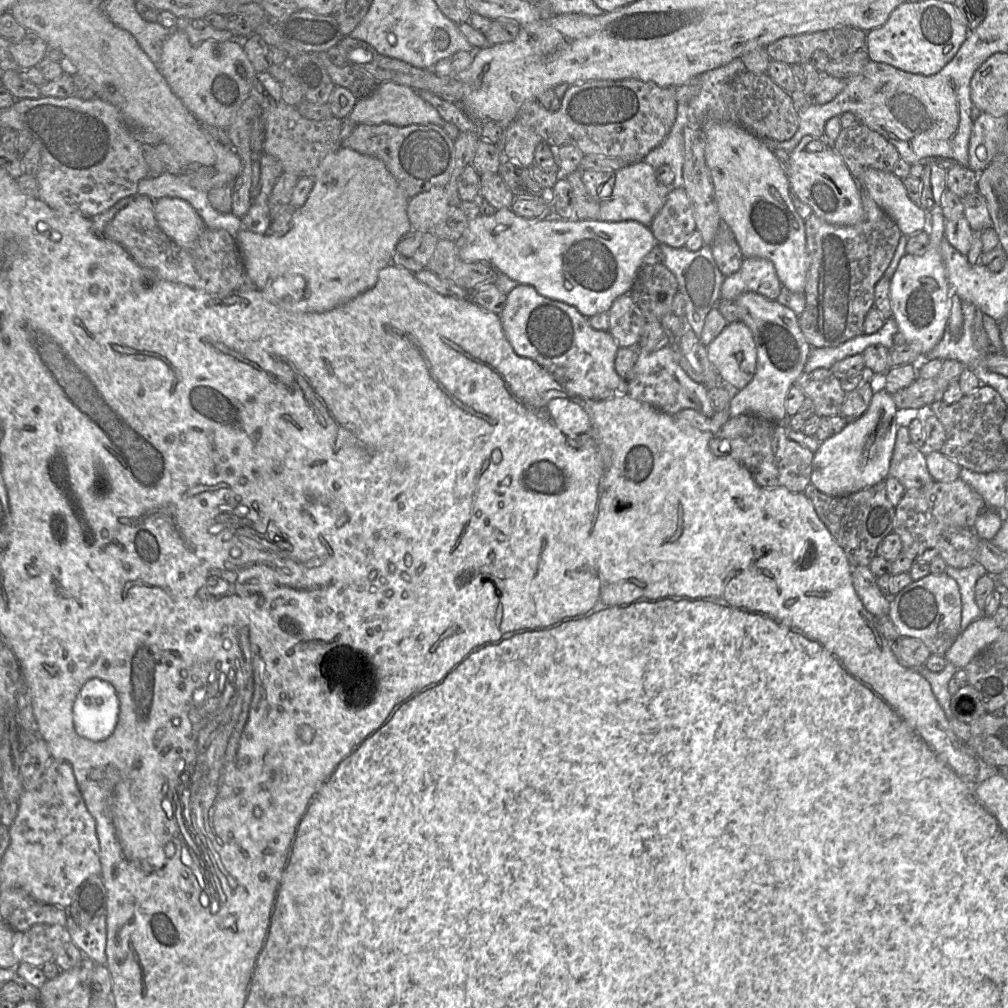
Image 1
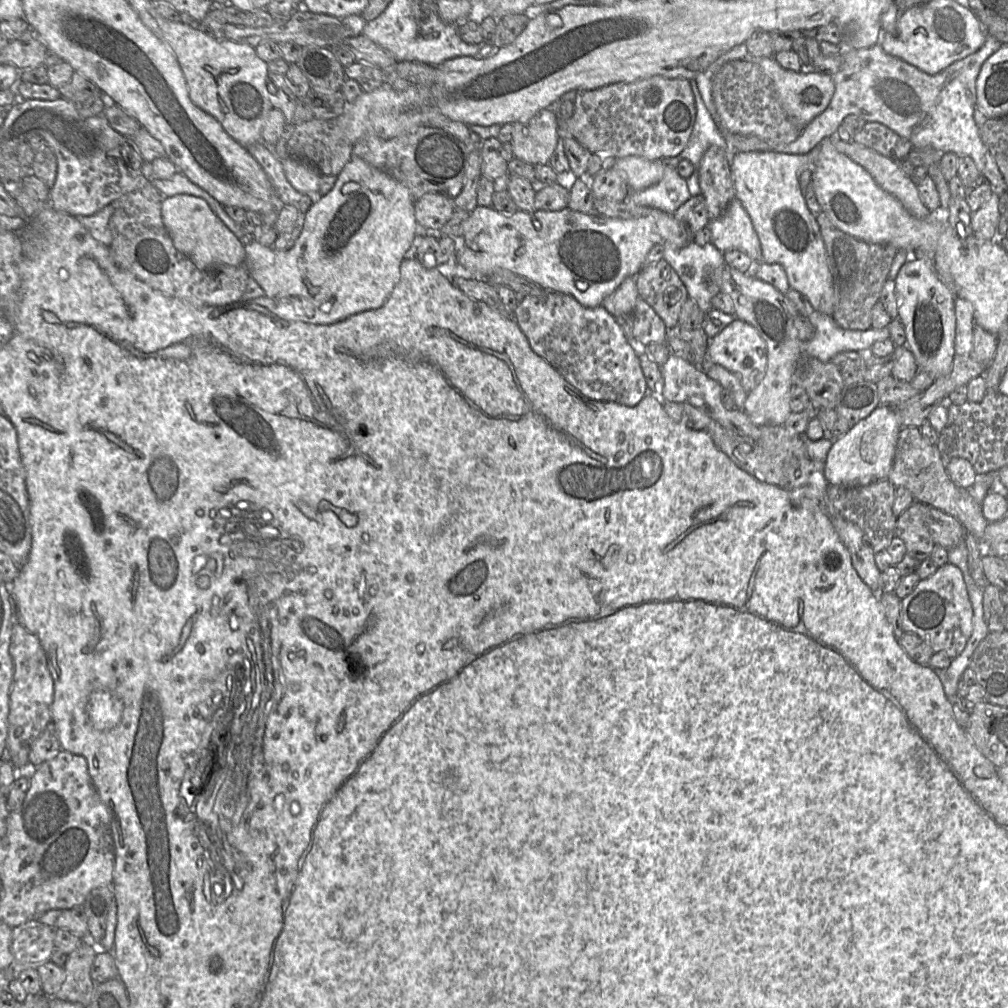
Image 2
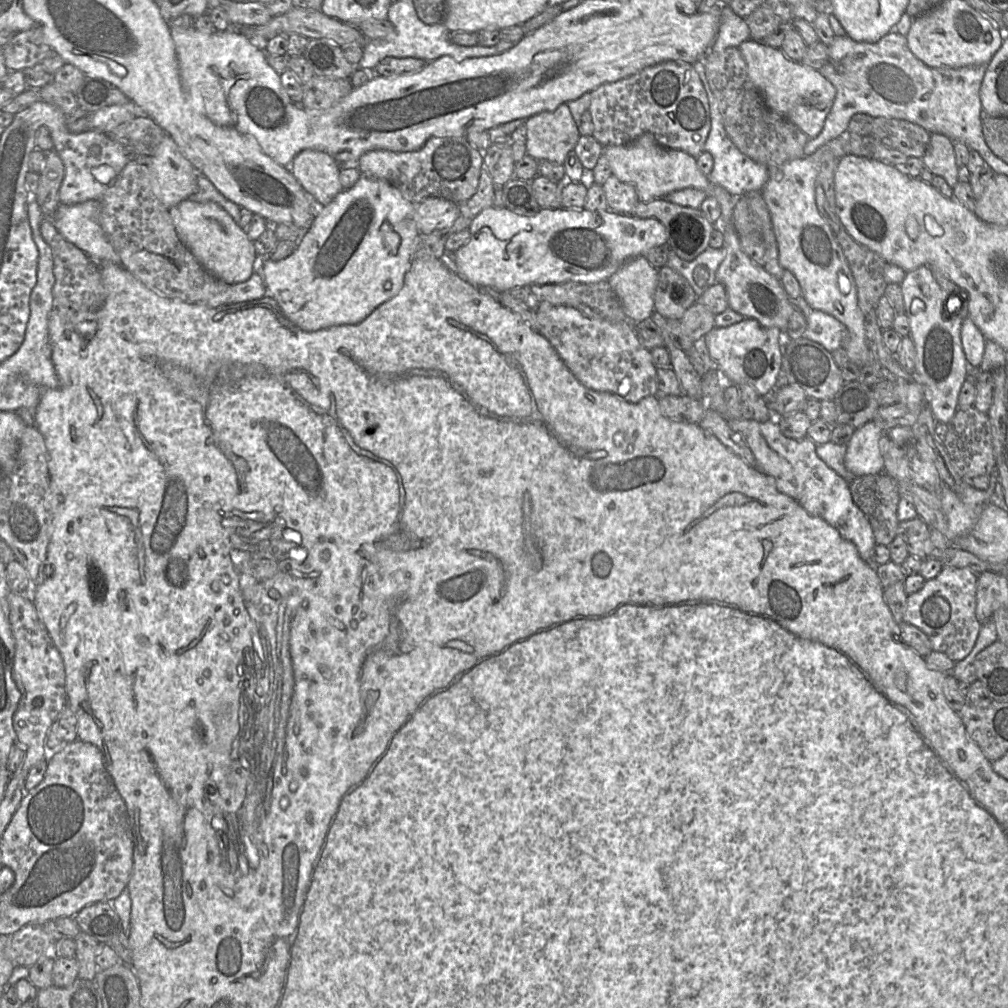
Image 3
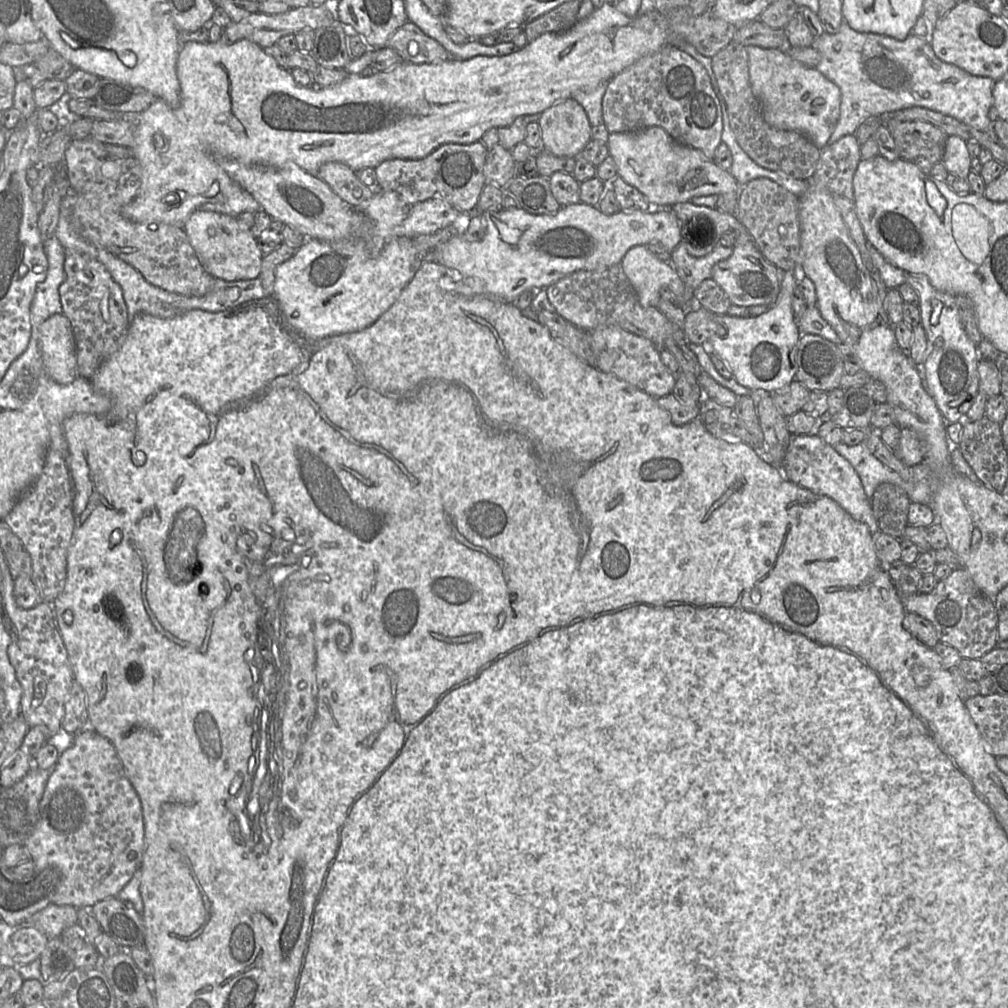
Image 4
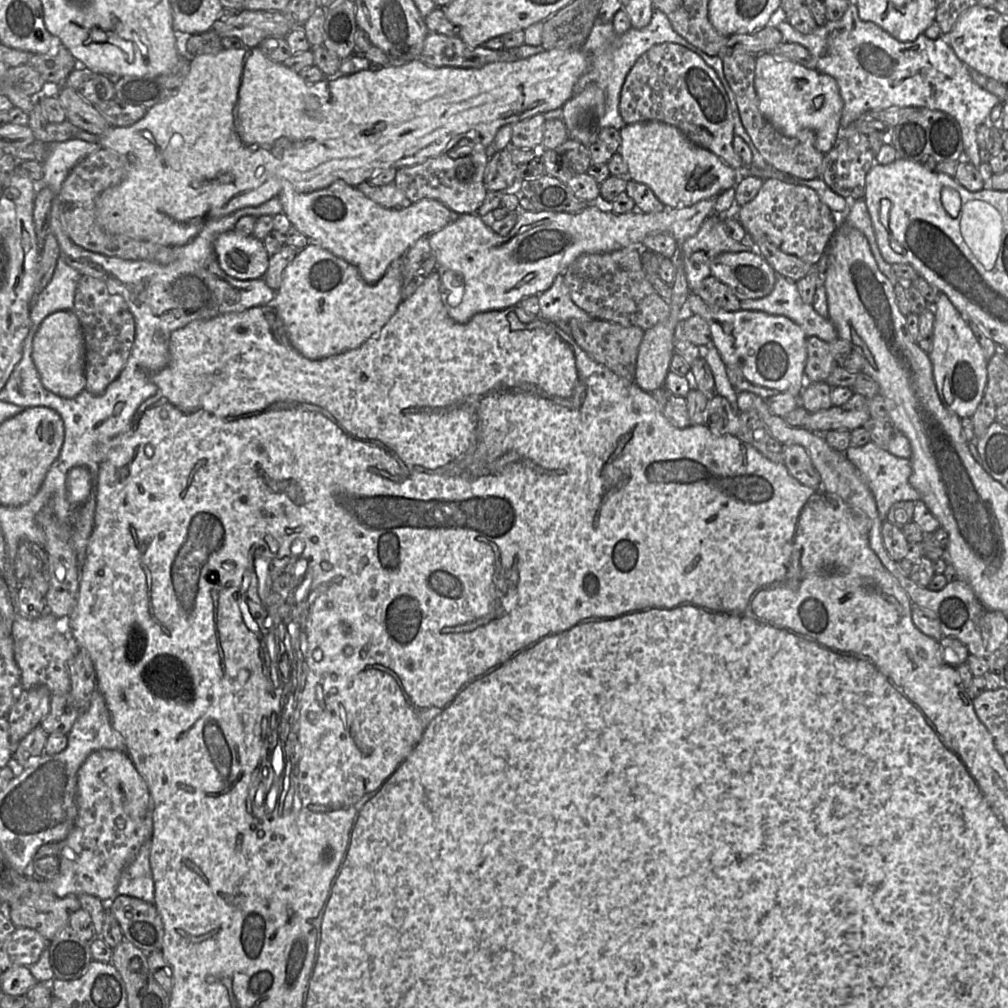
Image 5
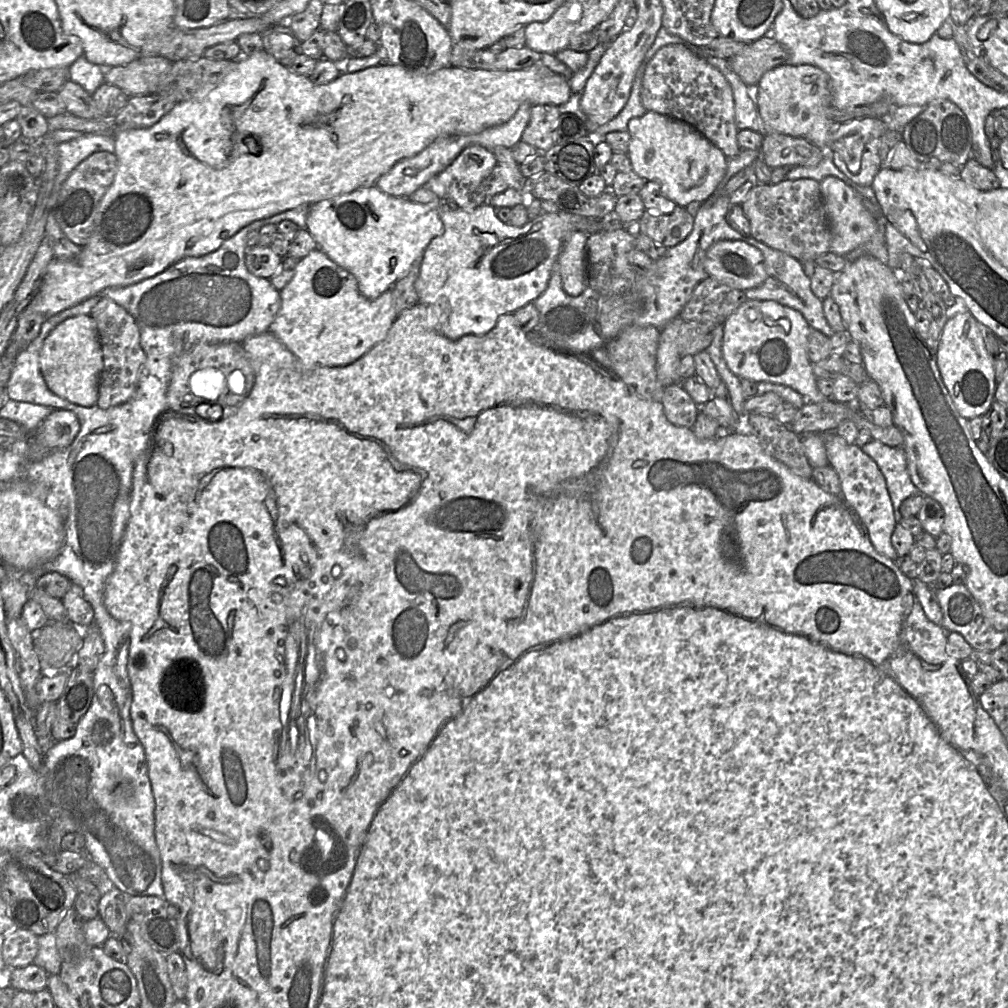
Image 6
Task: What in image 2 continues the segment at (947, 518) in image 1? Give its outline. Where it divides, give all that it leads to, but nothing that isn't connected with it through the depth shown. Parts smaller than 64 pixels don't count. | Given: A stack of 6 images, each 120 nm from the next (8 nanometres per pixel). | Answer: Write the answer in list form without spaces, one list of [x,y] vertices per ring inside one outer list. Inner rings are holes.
[[[915,501],[897,517],[895,536],[903,540],[907,554],[924,561],[930,559],[935,542],[927,527],[929,505]]]

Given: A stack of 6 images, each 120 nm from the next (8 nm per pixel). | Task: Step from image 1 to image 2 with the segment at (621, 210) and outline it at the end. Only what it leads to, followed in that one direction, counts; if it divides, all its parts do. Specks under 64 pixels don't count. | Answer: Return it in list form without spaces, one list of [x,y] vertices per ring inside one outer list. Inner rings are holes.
[[[664,167],[663,177],[658,183],[643,190],[630,191],[626,200],[671,214],[684,204],[692,196],[687,180],[675,168]]]

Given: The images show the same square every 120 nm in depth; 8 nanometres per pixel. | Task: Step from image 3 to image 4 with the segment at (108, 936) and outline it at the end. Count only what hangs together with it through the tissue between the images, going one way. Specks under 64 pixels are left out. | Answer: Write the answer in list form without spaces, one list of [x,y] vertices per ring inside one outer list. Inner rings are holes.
[[[109,897],[92,906],[92,913],[103,933],[120,948],[142,946],[145,941],[145,926],[141,913],[131,903]]]

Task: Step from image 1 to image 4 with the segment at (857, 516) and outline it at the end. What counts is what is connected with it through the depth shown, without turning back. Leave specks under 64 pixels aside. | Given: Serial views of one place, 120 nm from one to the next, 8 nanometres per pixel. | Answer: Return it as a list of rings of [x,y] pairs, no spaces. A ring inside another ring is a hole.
[[[881,483],[870,501],[879,530],[901,541],[909,525],[910,500],[906,492],[892,483]]]

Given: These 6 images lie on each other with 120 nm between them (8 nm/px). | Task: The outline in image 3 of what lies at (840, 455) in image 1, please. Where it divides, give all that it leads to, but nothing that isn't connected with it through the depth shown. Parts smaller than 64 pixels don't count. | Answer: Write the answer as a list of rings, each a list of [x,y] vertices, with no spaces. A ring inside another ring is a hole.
[[[875,421],[856,429],[846,444],[845,468],[856,477],[884,472],[879,442],[886,430]]]

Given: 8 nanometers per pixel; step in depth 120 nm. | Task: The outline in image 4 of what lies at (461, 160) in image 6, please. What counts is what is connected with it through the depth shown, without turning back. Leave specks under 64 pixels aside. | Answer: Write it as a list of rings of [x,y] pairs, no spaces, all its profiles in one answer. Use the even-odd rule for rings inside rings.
[[[481,141],[472,144],[449,143],[438,147],[425,158],[386,160],[374,169],[380,188],[397,193],[409,207],[429,199],[440,199],[460,213],[469,213],[475,210],[486,185],[484,165],[487,151]]]

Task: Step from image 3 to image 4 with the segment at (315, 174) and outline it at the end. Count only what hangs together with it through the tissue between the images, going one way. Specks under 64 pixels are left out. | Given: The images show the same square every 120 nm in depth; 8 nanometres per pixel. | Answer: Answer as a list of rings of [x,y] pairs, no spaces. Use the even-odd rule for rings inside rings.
[[[327,162],[317,173],[343,201],[353,207],[373,197],[374,191],[365,186],[356,176],[355,172],[347,165],[340,162]]]

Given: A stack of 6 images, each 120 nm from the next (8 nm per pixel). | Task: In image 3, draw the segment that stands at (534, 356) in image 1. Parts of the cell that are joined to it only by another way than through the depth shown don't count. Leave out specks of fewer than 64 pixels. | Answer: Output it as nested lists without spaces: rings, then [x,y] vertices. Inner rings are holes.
[[[539,302],[535,311],[536,331],[550,342],[584,386],[615,395],[630,403],[661,395],[651,350],[642,345],[631,322],[593,319],[575,308],[554,306],[547,302]]]

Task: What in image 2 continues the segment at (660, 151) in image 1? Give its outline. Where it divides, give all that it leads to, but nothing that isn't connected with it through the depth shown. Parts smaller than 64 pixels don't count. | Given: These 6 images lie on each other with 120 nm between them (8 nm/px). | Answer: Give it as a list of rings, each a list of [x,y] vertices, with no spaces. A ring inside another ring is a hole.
[[[695,80],[690,82],[696,105],[696,121],[690,139],[684,150],[678,156],[662,158],[660,161],[664,166],[675,168],[680,161],[688,160],[697,168],[706,150],[715,145],[730,153],[731,162],[733,154],[737,151],[729,148],[727,145],[698,92]]]

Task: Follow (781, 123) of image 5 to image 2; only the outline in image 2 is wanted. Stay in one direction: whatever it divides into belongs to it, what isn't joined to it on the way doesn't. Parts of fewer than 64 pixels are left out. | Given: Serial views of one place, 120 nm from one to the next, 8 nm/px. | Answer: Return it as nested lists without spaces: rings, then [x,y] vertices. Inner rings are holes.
[[[772,57],[752,58],[751,61],[756,63],[759,68],[769,77],[777,97],[787,112],[788,116],[793,119],[799,126],[804,127],[810,123],[816,116],[822,113],[835,93],[835,84],[829,74],[820,73],[815,70],[791,71],[786,70]]]

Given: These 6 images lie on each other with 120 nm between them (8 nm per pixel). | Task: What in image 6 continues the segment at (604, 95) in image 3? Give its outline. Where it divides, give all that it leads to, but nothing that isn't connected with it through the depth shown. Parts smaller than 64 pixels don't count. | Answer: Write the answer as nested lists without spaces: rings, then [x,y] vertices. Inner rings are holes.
[[[681,44],[661,47],[655,55],[645,61],[642,71],[641,102],[647,111],[669,116],[694,127],[729,159],[741,151],[737,142],[738,128],[735,121],[733,93],[724,76],[702,57]]]

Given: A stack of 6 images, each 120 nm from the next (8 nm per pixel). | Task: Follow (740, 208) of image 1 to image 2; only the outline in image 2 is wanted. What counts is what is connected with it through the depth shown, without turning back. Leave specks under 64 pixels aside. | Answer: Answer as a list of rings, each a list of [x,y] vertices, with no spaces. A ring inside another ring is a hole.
[[[819,145],[814,147],[809,153],[799,154],[799,155],[781,153],[781,152],[776,152],[776,151],[736,152],[732,156],[732,159],[730,162],[730,169],[731,169],[732,179],[734,183],[734,188],[735,188],[735,198],[737,198],[743,204],[745,210],[747,211],[752,221],[753,227],[760,241],[762,261],[768,264],[781,265],[786,272],[790,288],[804,295],[815,310],[831,316],[834,310],[834,306],[835,306],[835,290],[833,286],[832,276],[829,271],[828,264],[827,264],[825,245],[824,245],[824,242],[820,233],[819,226],[816,221],[816,216],[813,215],[810,212],[809,208],[807,207],[805,198],[803,196],[803,193],[801,191],[800,184],[799,184],[799,173],[803,171],[804,169],[811,169],[811,179],[812,179],[812,171],[813,171],[818,153],[819,153]]]

